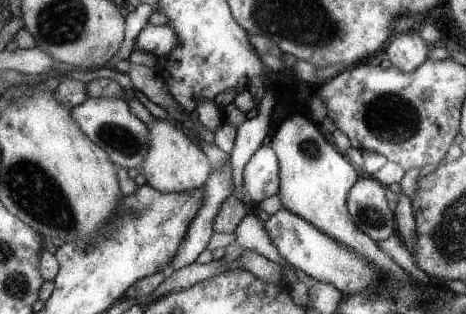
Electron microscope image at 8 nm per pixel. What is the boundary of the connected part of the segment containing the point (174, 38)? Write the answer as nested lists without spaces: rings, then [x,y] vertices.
[[[147,24],[136,38],[133,51],[140,50],[150,54],[155,54],[156,58],[168,56],[178,44],[178,34],[170,26],[153,26]]]

